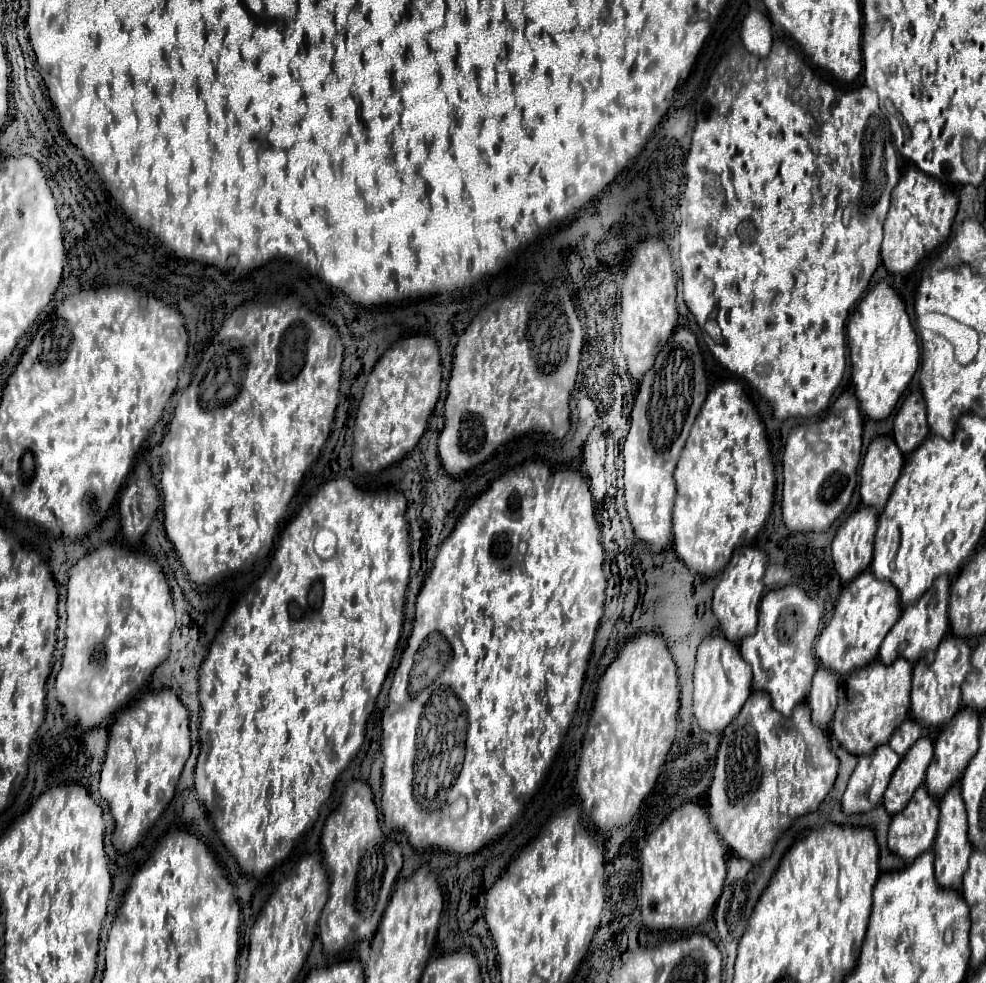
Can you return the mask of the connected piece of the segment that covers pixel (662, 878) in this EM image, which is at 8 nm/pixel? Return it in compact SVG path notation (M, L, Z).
M694 801L680 805L674 809L654 833L650 833L642 855L642 895L640 895L640 911L642 921L648 929L688 929L700 925L714 909L722 885L726 879L726 861L724 861L724 845L710 823L710 815L706 809Z

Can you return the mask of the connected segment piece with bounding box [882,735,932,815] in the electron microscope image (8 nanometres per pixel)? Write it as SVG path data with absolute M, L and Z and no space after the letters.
M922 735L902 757L902 765L894 771L890 779L890 789L886 789L886 797L882 801L884 809L890 815L900 813L910 801L916 787L924 781L926 767L932 759L932 741L928 735Z

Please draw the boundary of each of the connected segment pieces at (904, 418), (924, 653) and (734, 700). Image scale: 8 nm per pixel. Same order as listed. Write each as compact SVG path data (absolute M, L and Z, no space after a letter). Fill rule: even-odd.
M910 393L896 417L894 417L894 439L896 445L902 449L902 453L910 453L914 451L920 441L924 441L924 437L928 437L930 429L926 423L926 403L922 393Z
M938 577L934 581L934 589L926 593L926 597L920 597L910 609L902 609L902 617L890 629L890 635L884 637L882 649L880 649L880 661L892 663L898 657L904 657L910 663L916 663L920 657L926 657L928 661L934 655L934 649L942 641L942 637L948 631L948 591L950 591L950 577Z
M722 635L706 637L696 653L694 669L694 717L704 731L722 733L724 727L738 715L752 691L750 665L742 661L738 647Z

